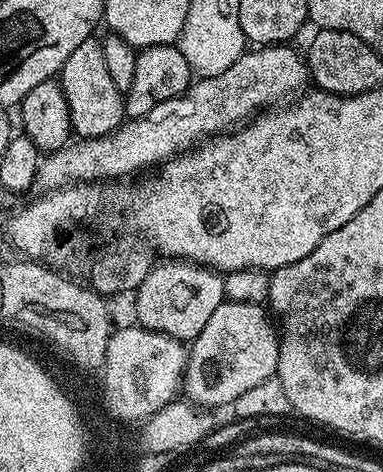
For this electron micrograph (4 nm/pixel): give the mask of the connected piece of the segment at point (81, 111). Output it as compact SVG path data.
M90 37L64 60L60 71L62 91L68 100L71 131L79 139L98 138L102 134L110 134L122 125L126 118L126 100L123 91L116 88L112 76L104 60L102 43L97 37Z

